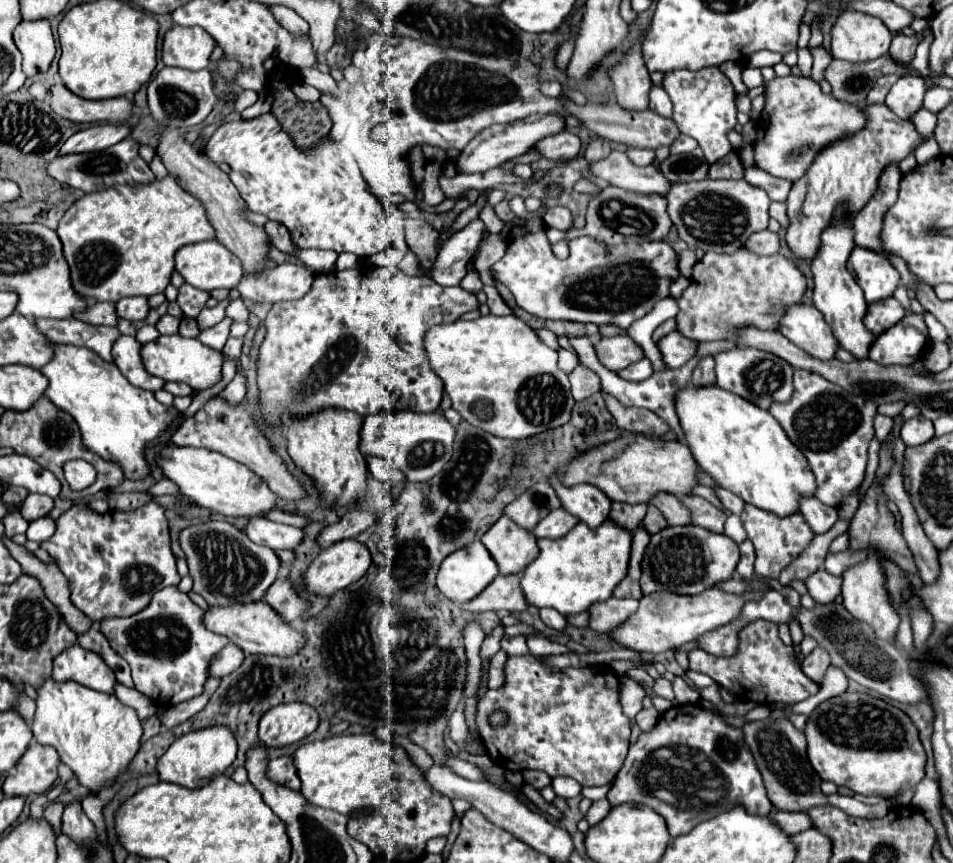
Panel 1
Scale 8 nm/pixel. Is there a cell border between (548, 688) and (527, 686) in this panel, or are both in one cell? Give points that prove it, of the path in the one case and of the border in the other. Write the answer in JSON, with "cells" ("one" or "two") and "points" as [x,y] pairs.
{"cells":"one","points":[[539,697]]}

